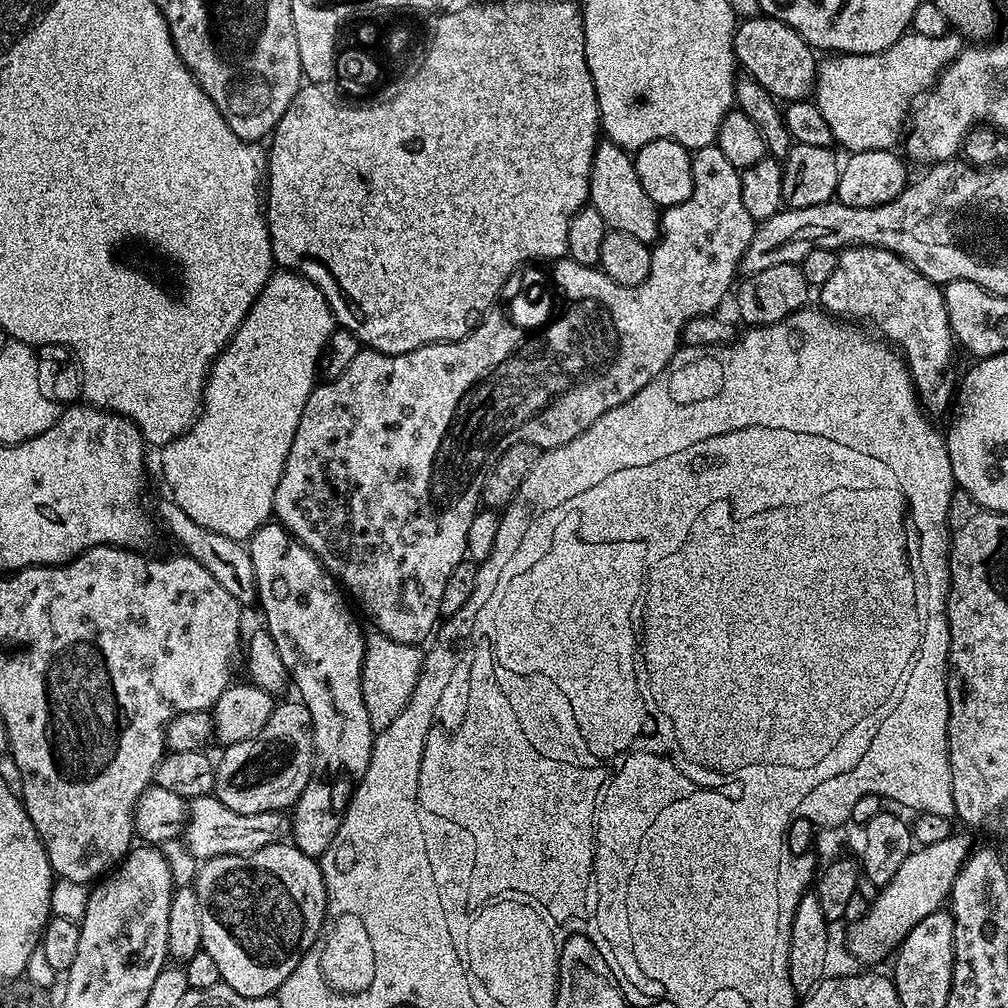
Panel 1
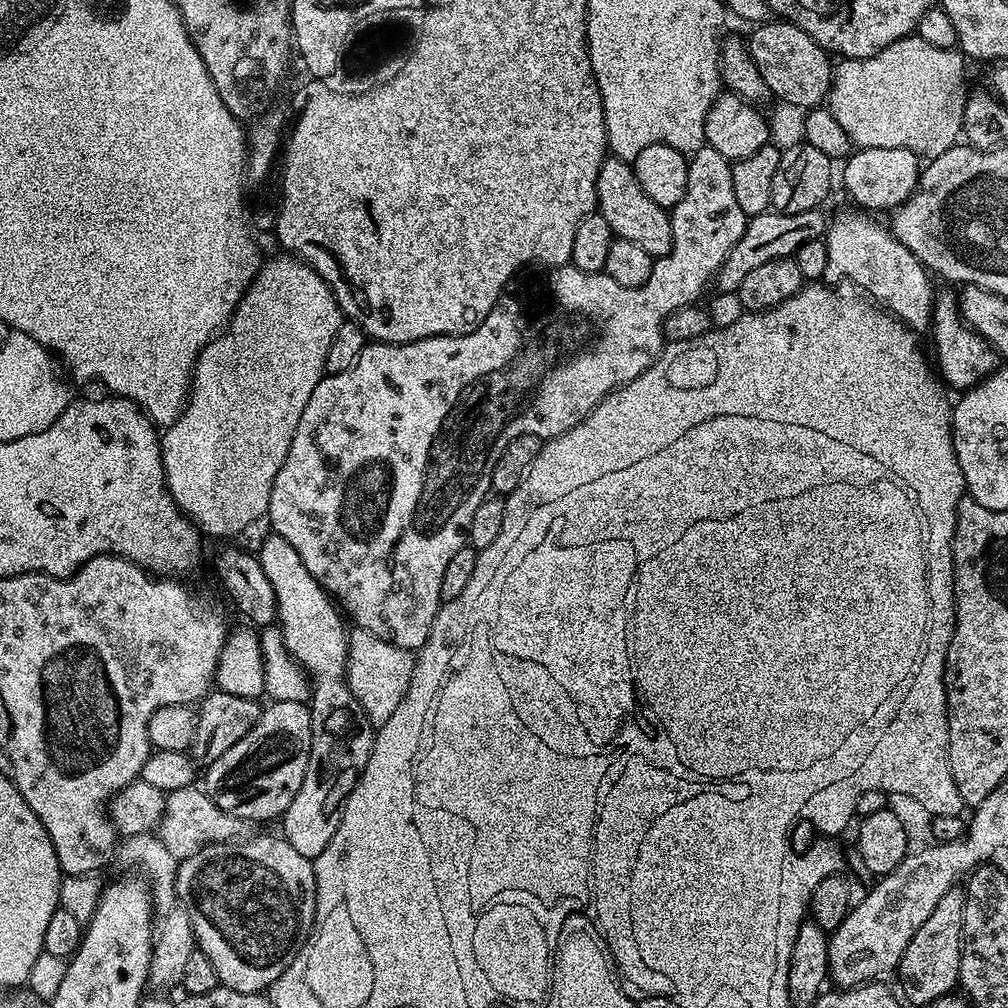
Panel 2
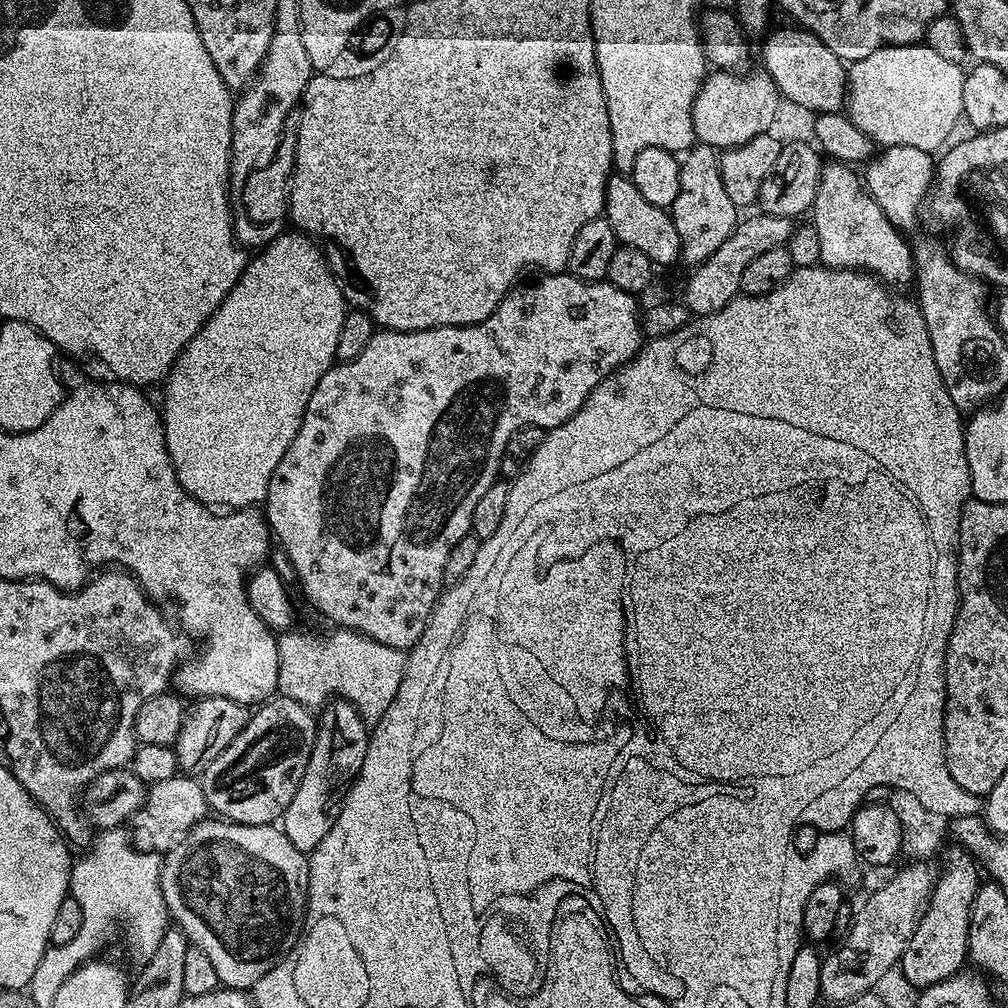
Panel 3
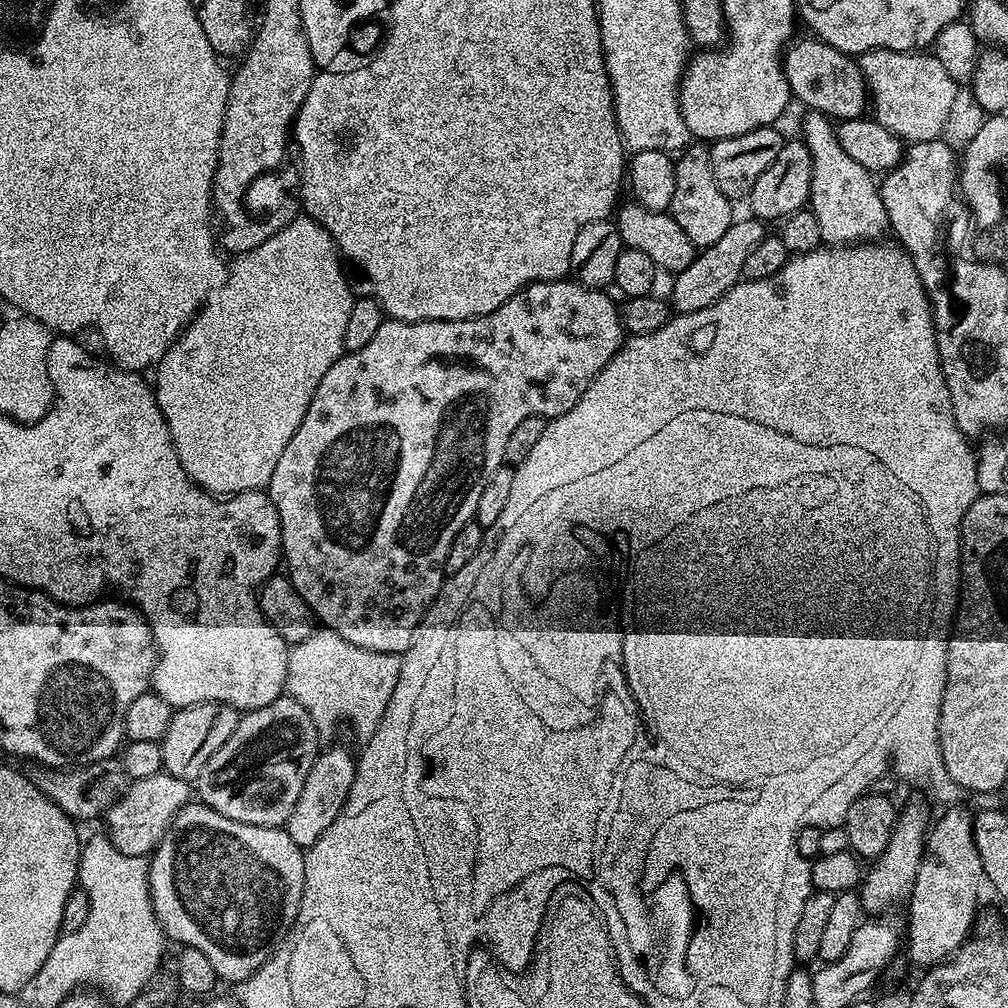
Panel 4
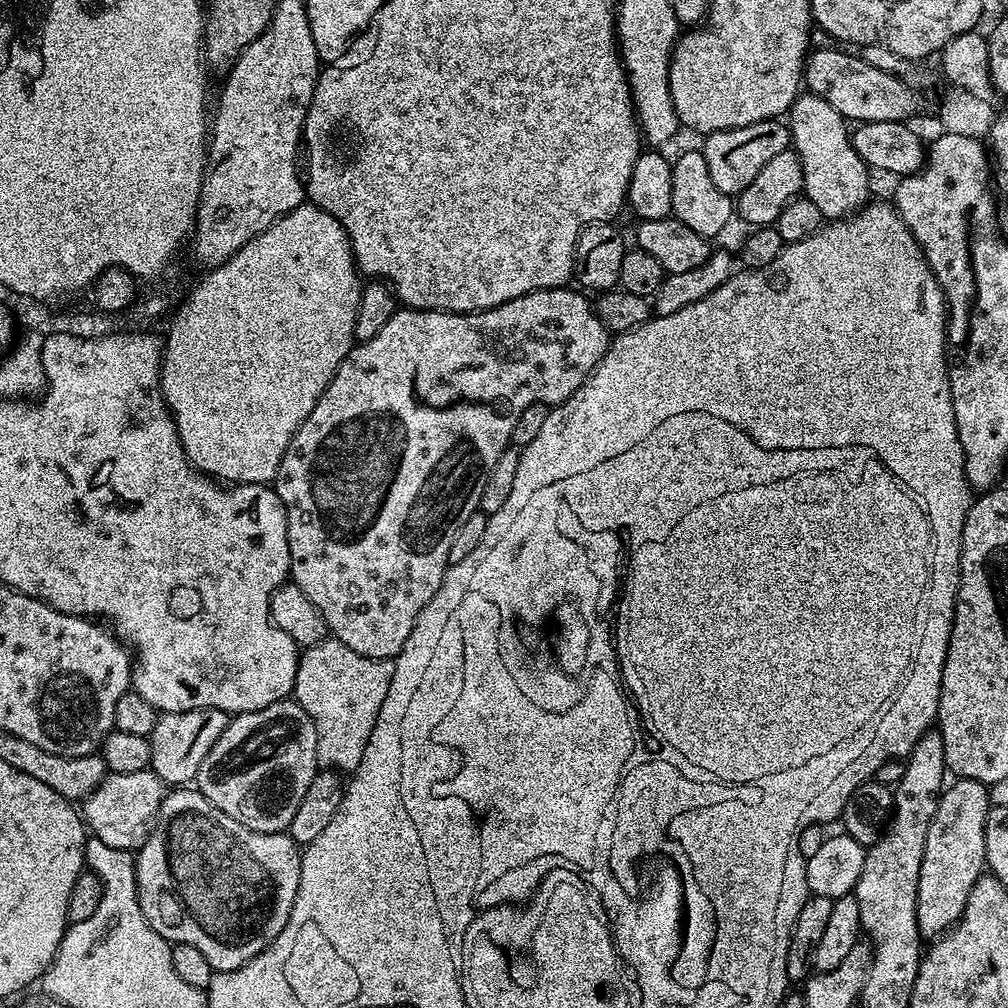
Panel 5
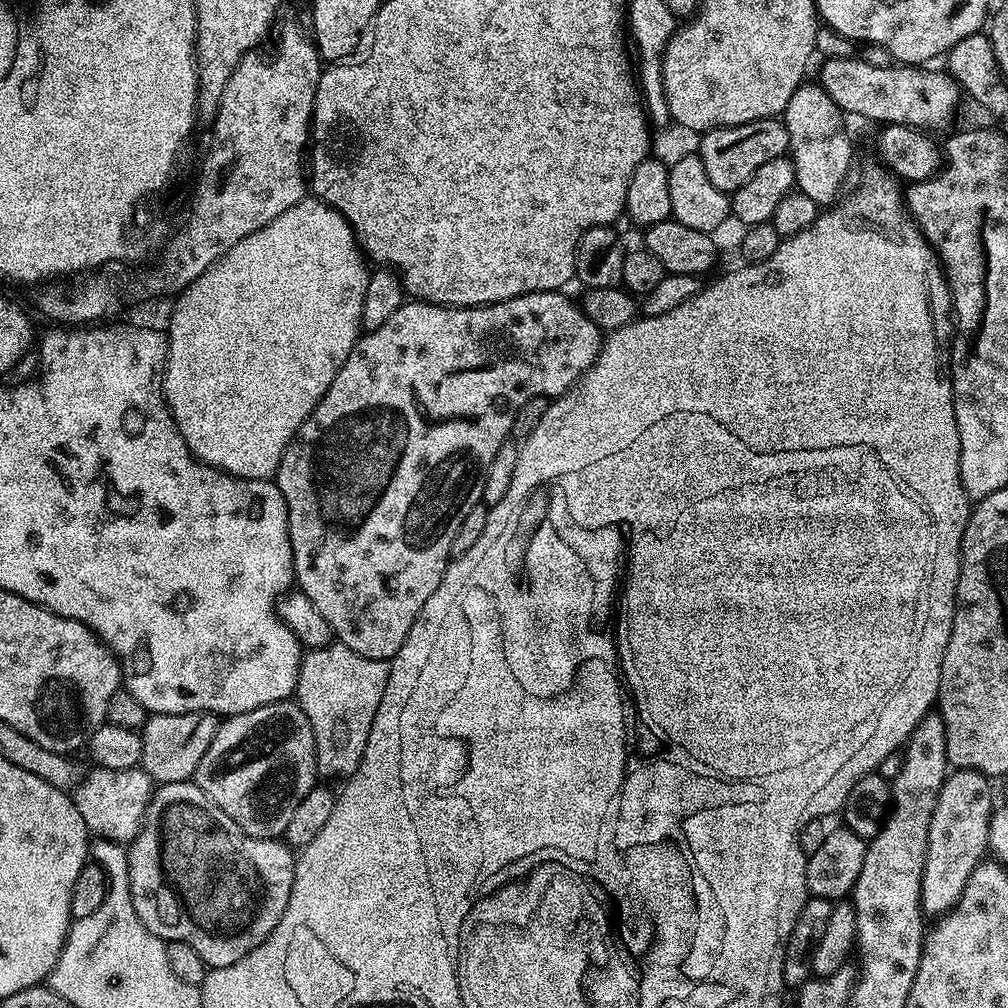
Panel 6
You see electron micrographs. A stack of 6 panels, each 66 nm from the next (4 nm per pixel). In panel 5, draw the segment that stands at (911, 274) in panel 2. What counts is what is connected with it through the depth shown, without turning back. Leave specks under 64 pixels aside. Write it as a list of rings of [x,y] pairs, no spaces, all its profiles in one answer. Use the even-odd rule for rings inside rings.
[[[807,90],[801,91],[786,113],[786,123],[792,136],[791,147],[802,162],[803,195],[818,206],[825,221],[851,216],[869,203],[870,169],[854,150],[849,121],[838,114],[826,98]]]

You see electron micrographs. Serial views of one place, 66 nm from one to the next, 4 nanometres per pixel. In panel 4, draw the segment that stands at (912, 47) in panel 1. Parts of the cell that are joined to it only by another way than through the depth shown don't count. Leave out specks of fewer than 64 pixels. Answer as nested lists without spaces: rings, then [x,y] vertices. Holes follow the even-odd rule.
[[[875,48],[859,57],[864,70],[864,83],[870,93],[870,108],[876,121],[905,142],[935,140],[948,124],[956,104],[958,85],[946,72],[935,54],[895,52]],[[928,55],[928,56],[924,56]]]

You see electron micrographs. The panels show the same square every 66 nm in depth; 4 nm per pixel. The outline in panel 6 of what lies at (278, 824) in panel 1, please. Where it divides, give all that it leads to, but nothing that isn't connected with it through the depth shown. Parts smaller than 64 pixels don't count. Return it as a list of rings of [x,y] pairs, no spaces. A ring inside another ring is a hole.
[[[99,766],[89,769],[81,780],[79,777],[75,781],[70,792],[73,802],[78,806],[78,814],[82,814],[82,822],[86,822],[93,837],[114,840],[121,846],[127,845],[138,834],[140,823],[144,820],[144,811],[152,801],[154,781],[139,766],[126,770],[110,770]]]

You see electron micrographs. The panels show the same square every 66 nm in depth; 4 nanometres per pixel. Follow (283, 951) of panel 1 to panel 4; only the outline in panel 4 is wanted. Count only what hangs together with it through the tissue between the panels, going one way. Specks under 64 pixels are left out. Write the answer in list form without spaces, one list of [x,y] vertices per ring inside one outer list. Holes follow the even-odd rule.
[[[189,803],[184,811],[176,815],[171,828],[165,832],[157,844],[155,852],[151,853],[150,859],[147,861],[148,889],[152,899],[152,909],[158,918],[160,929],[164,931],[164,935],[169,941],[177,940],[177,945],[202,950],[202,954],[206,954],[206,958],[210,958],[216,975],[221,981],[239,982],[250,978],[250,974],[254,974],[254,970],[261,968],[267,962],[268,957],[272,955],[274,945],[281,939],[282,933],[291,928],[293,922],[296,921],[296,915],[300,909],[300,899],[304,893],[304,857],[305,853],[292,841],[290,834],[283,827],[267,828],[266,826],[250,826],[242,822],[234,822],[234,818],[226,818],[222,814],[218,814],[218,810],[214,810],[208,804]]]

